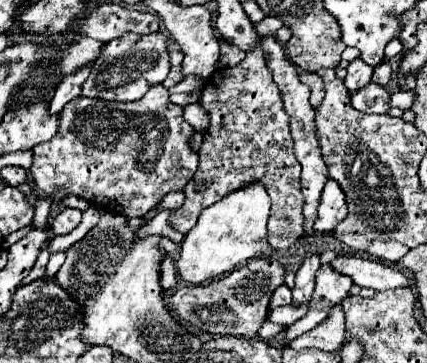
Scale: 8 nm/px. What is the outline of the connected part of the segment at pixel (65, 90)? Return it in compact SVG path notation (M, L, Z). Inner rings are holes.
M86 64L82 70L76 70L74 74L68 74L66 78L62 78L62 82L58 84L58 88L56 88L54 96L52 96L52 102L50 102L50 112L52 114L58 114L64 108L64 104L68 104L70 100L80 96L82 84L90 74L90 66L92 64Z

